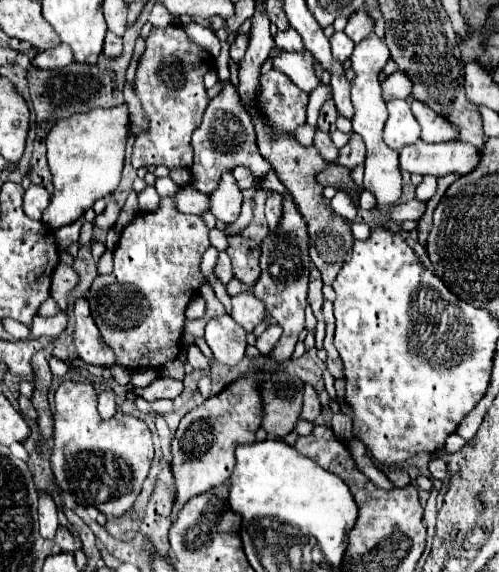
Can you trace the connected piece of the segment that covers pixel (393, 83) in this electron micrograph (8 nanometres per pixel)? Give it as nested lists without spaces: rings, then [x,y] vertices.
[[[394,72],[382,82],[382,98],[386,102],[396,98],[408,98],[410,96],[410,80],[406,80],[406,74]]]

